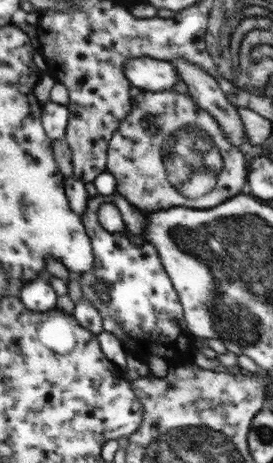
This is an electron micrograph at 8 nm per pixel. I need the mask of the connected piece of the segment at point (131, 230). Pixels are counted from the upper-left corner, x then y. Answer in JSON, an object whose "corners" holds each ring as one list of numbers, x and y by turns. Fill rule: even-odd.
{"corners":[[121,194,100,195,87,200,84,229,93,233,93,269,78,275,80,290,98,311,102,331,111,333,121,343,125,353,147,362,149,357,161,357,173,364,189,364,191,353,196,350,193,337,188,333,176,291,163,269,152,242,141,240,148,231,147,217],[103,203,115,205,121,216,123,229,127,233,108,233,97,220,97,211],[100,281,109,288,110,298,104,302,98,298,92,285]]}

